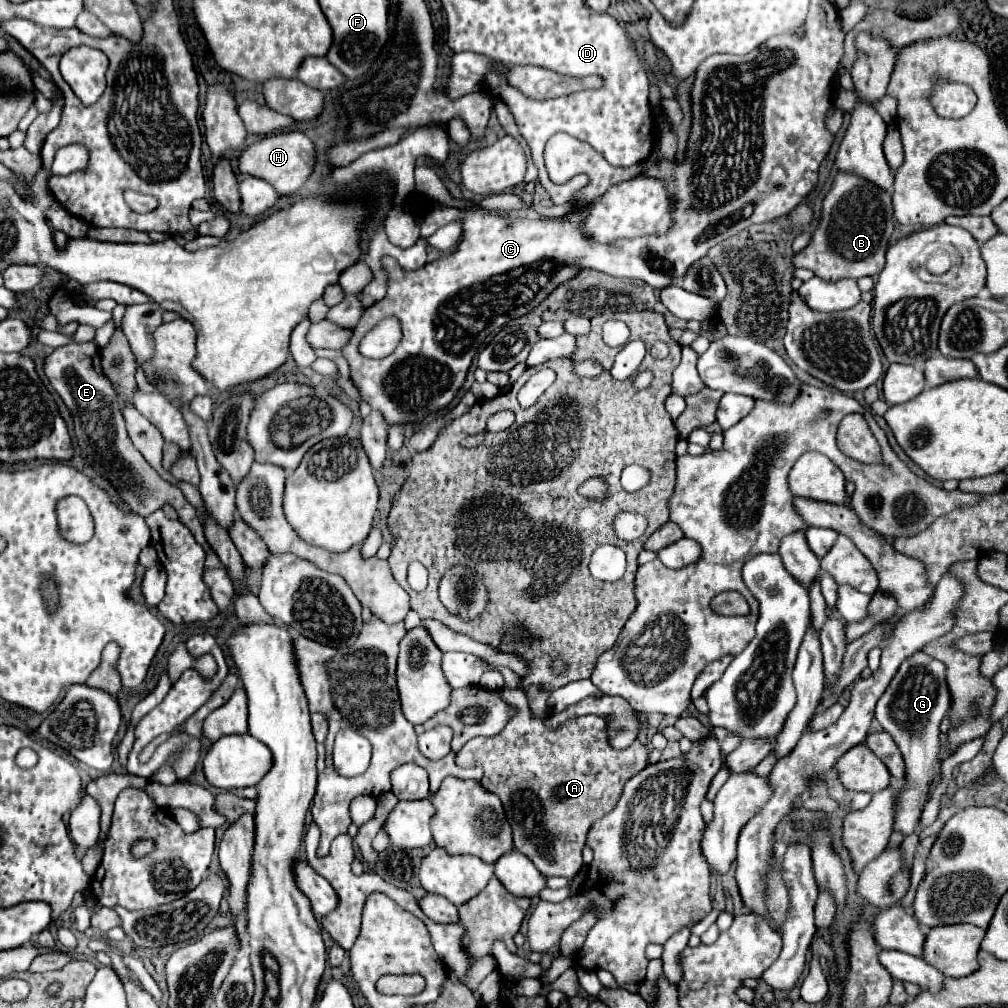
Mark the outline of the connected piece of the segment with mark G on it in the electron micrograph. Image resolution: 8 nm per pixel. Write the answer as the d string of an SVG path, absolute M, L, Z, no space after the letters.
M916 651L910 655L896 671L894 679L890 681L886 693L880 697L876 705L876 719L884 727L886 733L892 735L898 749L904 755L906 761L906 783L908 789L900 795L900 803L896 807L894 815L894 829L902 831L904 835L910 835L918 821L920 813L926 801L926 795L940 775L940 721L946 717L950 709L950 693L946 687L946 675L944 665L926 655L924 651Z

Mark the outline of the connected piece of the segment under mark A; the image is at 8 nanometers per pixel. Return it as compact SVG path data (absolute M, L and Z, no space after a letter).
M502 687L498 695L502 695L510 707L514 707L514 719L510 719L510 723L506 723L498 735L470 739L456 753L456 763L462 767L480 765L484 769L480 785L500 797L508 823L514 831L514 849L524 853L546 877L572 879L584 867L582 847L590 825L616 805L624 783L646 767L648 751L640 737L624 751L612 749L606 733L606 719L600 715L584 715L578 719L568 719L562 723L562 727L546 727L548 713L536 717L530 711L528 697L522 695L522 691Z

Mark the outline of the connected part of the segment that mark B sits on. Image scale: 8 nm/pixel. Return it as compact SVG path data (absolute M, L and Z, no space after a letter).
M838 171L830 191L822 201L820 223L812 233L810 243L792 255L794 267L806 267L826 281L842 277L876 277L884 267L884 255L894 231L892 197L882 187L846 171Z

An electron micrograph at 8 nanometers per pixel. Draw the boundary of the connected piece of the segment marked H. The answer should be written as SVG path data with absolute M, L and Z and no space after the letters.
M300 131L266 137L240 153L240 173L268 181L280 195L290 195L298 191L314 173L314 167L316 167L316 147Z

